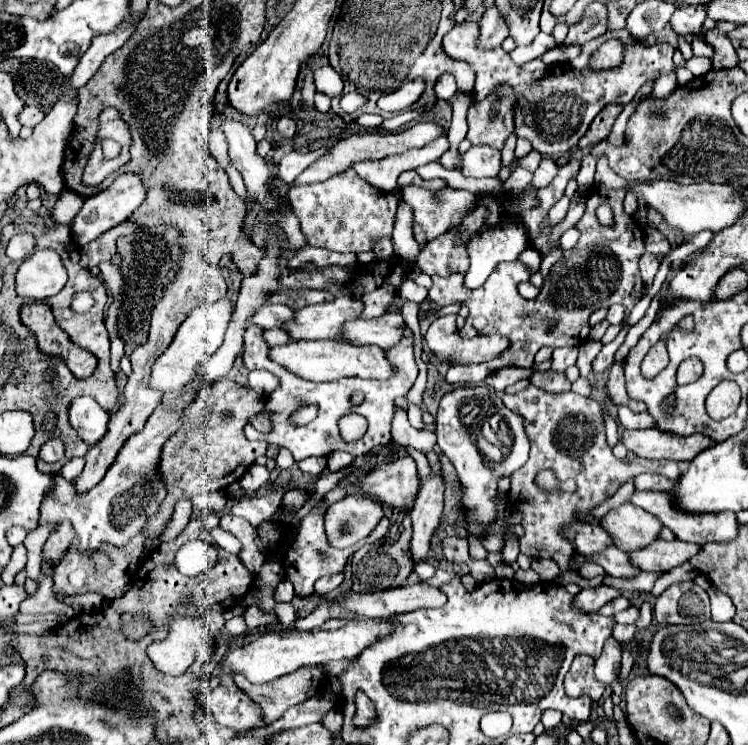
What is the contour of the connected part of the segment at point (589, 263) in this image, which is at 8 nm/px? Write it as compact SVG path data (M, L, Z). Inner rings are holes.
M607 190L607 198L601 196L599 192L591 192L591 196L587 198L585 214L577 222L577 228L581 230L581 238L589 238L589 240L579 240L579 244L573 250L563 252L563 258L545 276L545 284L541 286L541 292L535 300L524 299L518 293L516 283L520 283L524 277L530 277L527 267L519 260L497 264L493 274L479 290L467 290L461 274L451 274L449 278L433 276L433 286L429 292L433 302L437 302L439 306L459 302L471 310L465 328L459 330L461 338L475 338L493 332L509 338L509 348L491 362L451 364L447 372L447 382L479 384L493 370L499 370L501 366L507 364L529 368L533 356L543 346L551 346L551 348L581 346L589 336L589 316L597 308L607 308L611 304L625 306L623 326L627 326L631 310L643 296L643 280L637 262L645 252L645 246L643 246L643 230L639 228L637 220L625 214L623 210L623 198L625 198L623 190ZM601 204L609 204L613 208L613 226L603 226L597 220L597 208ZM515 310L517 310L517 320L515 320Z

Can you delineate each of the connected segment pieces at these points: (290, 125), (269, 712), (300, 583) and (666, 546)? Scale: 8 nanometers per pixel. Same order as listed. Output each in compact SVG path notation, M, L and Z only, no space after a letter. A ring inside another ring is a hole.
M283 116L279 122L277 122L277 132L281 138L293 138L295 136L295 130L297 130L297 124L293 118L289 116Z
M321 666L299 668L289 676L281 676L269 684L249 684L245 676L233 676L235 684L251 696L251 700L259 702L263 708L265 724L279 720L285 710L301 704L311 696L319 696L327 684L327 672Z
M317 506L301 520L301 536L295 538L295 544L293 544L293 574L295 574L295 592L299 596L309 596L313 594L313 584L321 578L321 576L327 576L327 574L341 574L345 570L345 566L349 563L349 559L352 555L359 550L365 544L373 544L380 539L384 538L389 531L389 520L384 517L375 530L367 536L365 539L359 541L357 544L345 550L333 550L325 540L325 528L323 528L323 516L321 512L317 510ZM319 552L325 554L325 558L319 556Z
M655 540L647 548L631 552L631 562L645 572L665 572L689 562L697 552L701 552L701 546L693 542Z

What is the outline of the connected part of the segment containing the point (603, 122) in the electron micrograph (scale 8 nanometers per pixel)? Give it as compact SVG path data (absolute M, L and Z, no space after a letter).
M609 104L607 108L603 108L603 110L595 116L595 120L593 120L593 124L589 126L589 130L585 132L585 136L579 140L579 146L581 146L581 148L587 148L587 146L593 146L593 144L605 140L605 138L609 136L609 132L611 132L613 122L615 122L615 118L619 116L619 112L621 112L621 106L619 106L619 104Z

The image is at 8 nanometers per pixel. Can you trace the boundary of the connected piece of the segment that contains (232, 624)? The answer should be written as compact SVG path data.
M233 617L225 622L225 628L229 635L233 637L241 636L248 632L248 628L245 624L243 617Z

